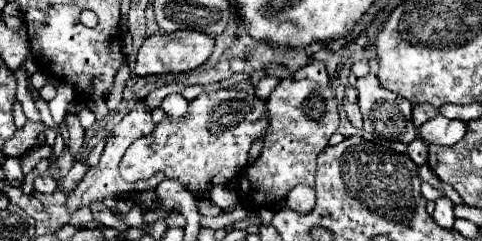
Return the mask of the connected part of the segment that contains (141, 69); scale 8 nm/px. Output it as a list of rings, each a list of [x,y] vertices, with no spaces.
[[[177,31],[177,33],[159,33],[151,35],[143,41],[137,51],[135,73],[137,75],[153,75],[153,73],[181,73],[191,71],[207,61],[213,51],[213,37],[199,31]]]

